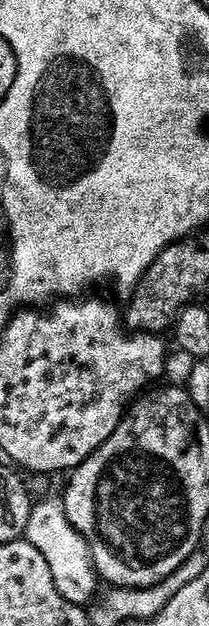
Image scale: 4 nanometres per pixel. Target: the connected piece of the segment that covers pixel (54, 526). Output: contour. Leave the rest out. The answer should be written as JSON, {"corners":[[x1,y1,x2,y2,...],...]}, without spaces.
{"corners":[[59,499,44,500,41,504,40,501,33,503,30,522,26,522,23,539,31,542,38,554,46,558,46,566,50,566,50,574,54,578,54,586,58,586,58,594,75,604,87,605,87,600,95,594,96,584,98,585,96,568,92,564,87,542,82,534,78,534,78,530,74,530,74,526,70,526,63,503]]}

